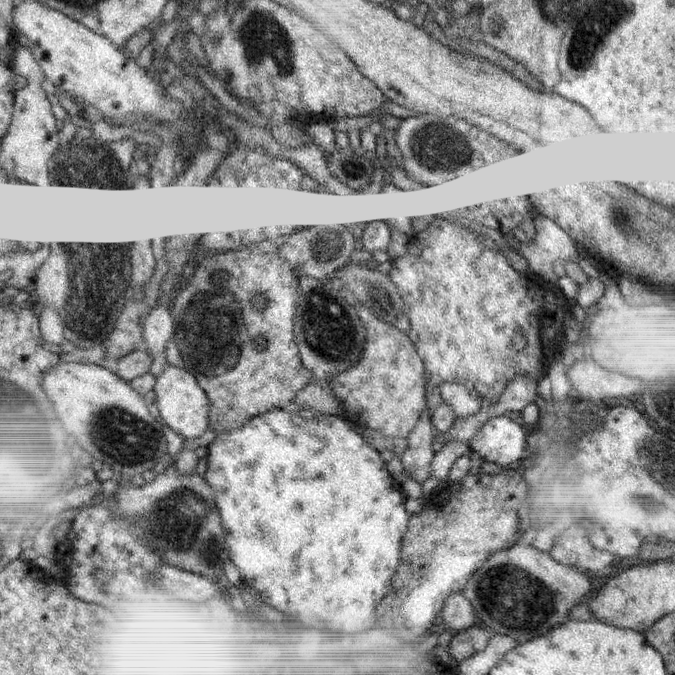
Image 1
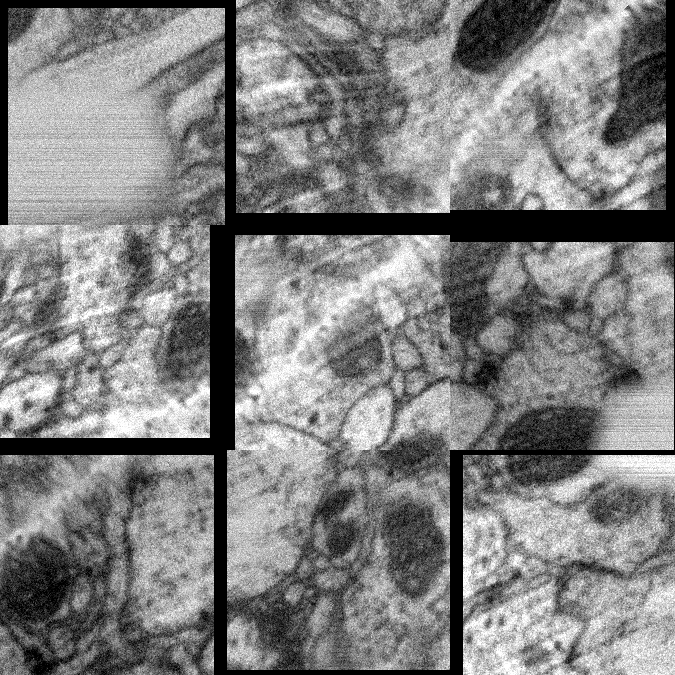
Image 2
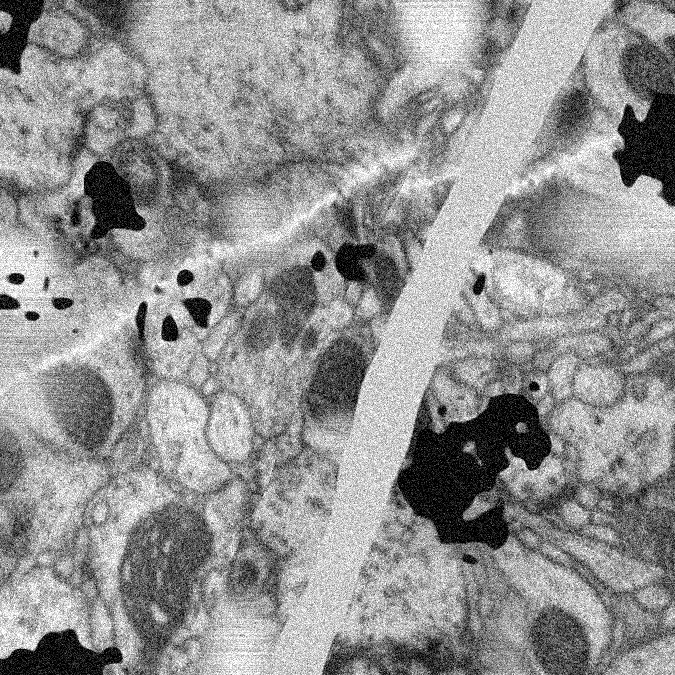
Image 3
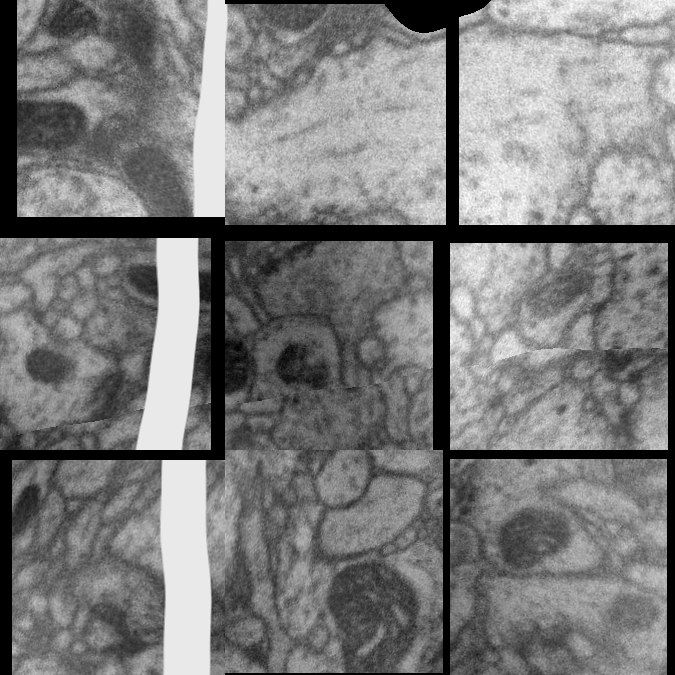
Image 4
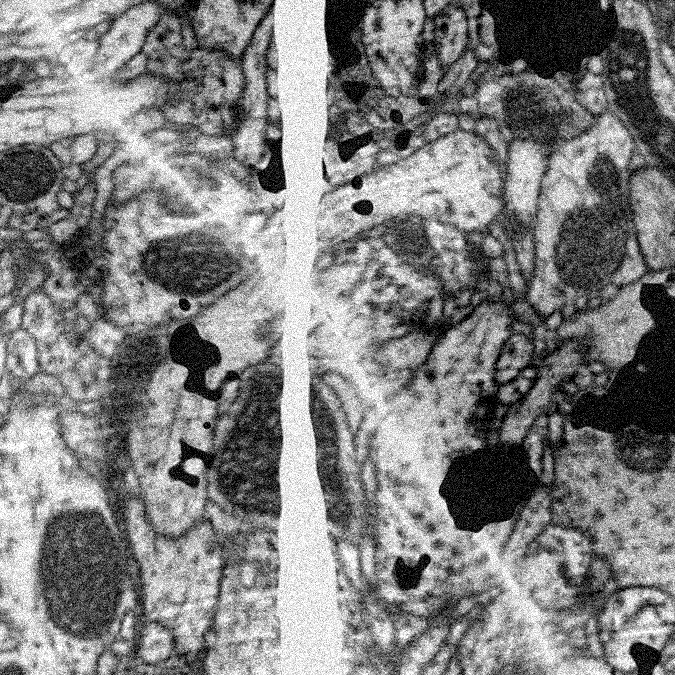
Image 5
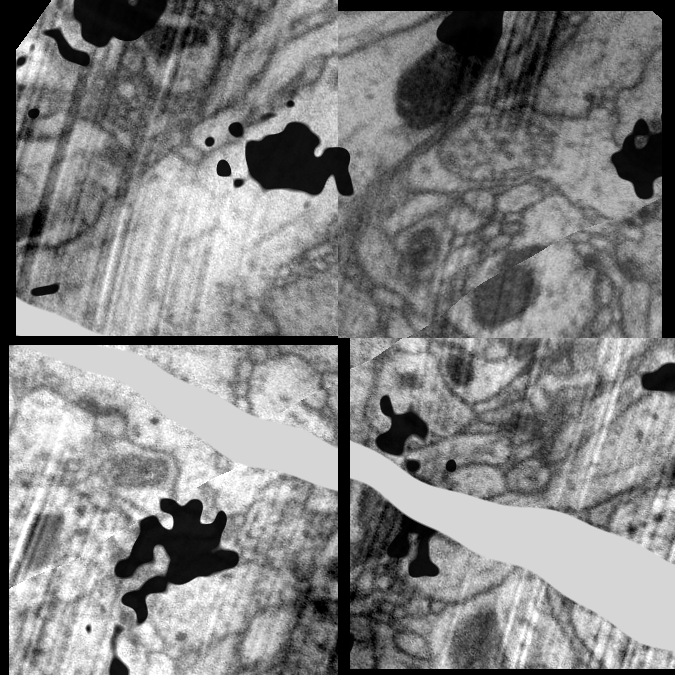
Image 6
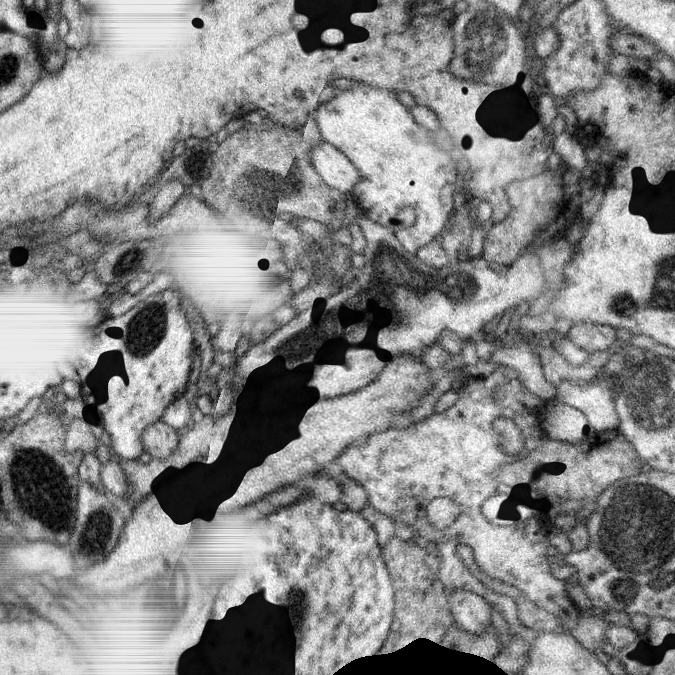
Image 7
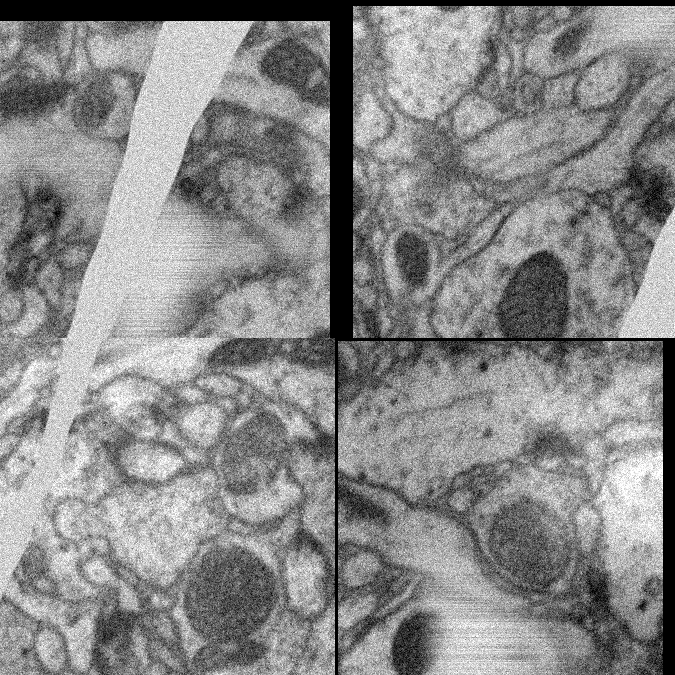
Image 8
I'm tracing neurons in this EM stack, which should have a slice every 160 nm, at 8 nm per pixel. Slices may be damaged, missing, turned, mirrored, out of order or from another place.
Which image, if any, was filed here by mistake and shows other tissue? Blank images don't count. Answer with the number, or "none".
5

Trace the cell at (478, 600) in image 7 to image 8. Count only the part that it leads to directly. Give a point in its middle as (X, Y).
(49, 646)

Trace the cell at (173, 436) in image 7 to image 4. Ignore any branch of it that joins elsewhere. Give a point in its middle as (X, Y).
(86, 467)

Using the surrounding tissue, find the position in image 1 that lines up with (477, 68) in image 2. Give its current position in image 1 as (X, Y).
(101, 3)

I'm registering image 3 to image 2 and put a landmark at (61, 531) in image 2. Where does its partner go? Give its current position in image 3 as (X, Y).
(532, 600)

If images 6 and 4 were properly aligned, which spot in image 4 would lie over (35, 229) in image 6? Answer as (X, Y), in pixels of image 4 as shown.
(548, 22)

